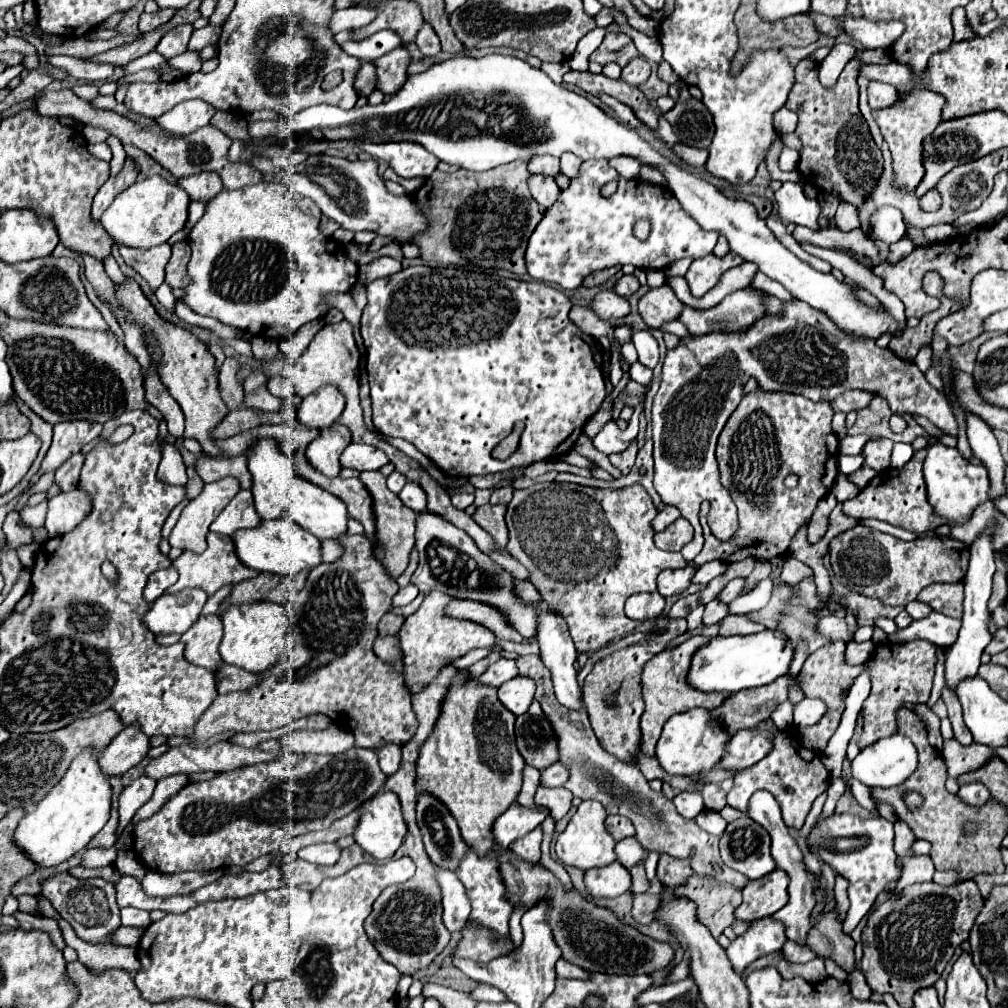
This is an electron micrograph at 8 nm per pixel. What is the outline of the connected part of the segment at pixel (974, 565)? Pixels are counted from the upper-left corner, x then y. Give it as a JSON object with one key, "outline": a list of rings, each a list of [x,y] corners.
{"outline":[[[988,526],[984,532],[980,532],[980,536],[970,544],[970,568],[968,574],[964,578],[964,618],[962,618],[962,628],[958,632],[958,640],[952,644],[950,652],[946,654],[946,662],[944,662],[944,678],[946,678],[946,686],[956,692],[956,686],[964,680],[964,678],[974,678],[978,674],[978,666],[980,666],[980,656],[984,652],[984,648],[988,646],[988,642],[992,640],[990,632],[988,632],[988,618],[990,618],[990,610],[986,606],[990,592],[992,592],[992,574],[996,570],[994,566],[994,548],[992,548],[992,538],[994,538],[994,526]]]}

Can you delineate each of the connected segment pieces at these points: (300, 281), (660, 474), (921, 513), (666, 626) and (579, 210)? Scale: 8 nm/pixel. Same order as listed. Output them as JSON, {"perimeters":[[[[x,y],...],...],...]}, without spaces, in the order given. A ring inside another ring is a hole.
{"perimeters":[[[[258,182],[240,190],[222,190],[206,206],[206,214],[196,222],[188,236],[192,258],[188,262],[188,274],[192,284],[182,298],[194,312],[220,320],[222,324],[240,328],[253,336],[272,340],[292,336],[306,322],[324,318],[332,308],[326,302],[326,294],[350,292],[358,280],[358,266],[346,258],[340,248],[328,246],[328,238],[320,232],[318,220],[300,210],[282,210],[280,214],[270,208],[270,202],[278,186]]],[[[796,300],[796,302],[786,302],[786,312],[784,312],[780,318],[768,314],[768,316],[764,316],[762,320],[758,320],[758,322],[756,322],[750,330],[746,330],[746,332],[736,332],[736,334],[712,332],[712,334],[706,334],[706,336],[682,338],[682,342],[678,344],[678,348],[670,350],[670,352],[666,354],[666,358],[664,358],[662,382],[660,382],[660,390],[658,390],[656,396],[654,396],[654,406],[652,406],[652,430],[654,430],[654,488],[656,492],[660,494],[662,502],[664,502],[664,504],[670,504],[670,506],[676,506],[676,508],[680,510],[680,516],[686,518],[686,520],[692,524],[692,528],[694,528],[694,538],[692,538],[692,542],[682,548],[684,560],[694,560],[694,558],[700,554],[700,550],[702,550],[704,538],[702,538],[702,528],[700,528],[700,522],[698,522],[698,510],[700,510],[702,500],[708,500],[708,496],[714,496],[714,494],[710,494],[712,490],[726,490],[726,488],[720,484],[720,478],[718,478],[718,464],[716,464],[716,458],[714,458],[714,448],[716,448],[718,434],[722,432],[726,420],[730,418],[730,414],[732,414],[732,412],[736,410],[736,406],[740,404],[740,390],[742,390],[742,386],[744,386],[742,380],[740,380],[740,374],[748,374],[748,376],[756,378],[760,390],[764,390],[764,392],[792,392],[792,394],[800,394],[800,396],[804,396],[804,398],[808,398],[808,400],[812,400],[812,402],[818,402],[818,400],[832,402],[832,400],[834,400],[836,396],[840,396],[844,390],[858,390],[858,388],[860,388],[860,390],[872,392],[872,394],[876,394],[876,396],[885,399],[894,413],[920,414],[920,416],[926,416],[926,418],[928,418],[932,424],[936,424],[942,432],[946,432],[946,434],[958,438],[958,422],[956,422],[956,418],[954,418],[952,406],[948,404],[948,400],[946,400],[936,388],[932,388],[932,386],[928,384],[928,380],[926,380],[924,374],[916,368],[914,362],[904,362],[904,360],[898,358],[892,350],[878,348],[876,342],[872,342],[872,340],[852,340],[852,338],[848,338],[848,336],[846,336],[844,332],[840,332],[840,330],[834,326],[834,322],[830,322],[822,312],[814,310],[812,306],[808,306],[808,304],[800,302],[800,300]]],[[[926,448],[916,452],[914,458],[900,470],[892,470],[892,474],[876,474],[874,480],[860,490],[860,494],[852,500],[846,500],[842,504],[842,512],[846,516],[852,518],[876,518],[876,520],[884,520],[888,524],[900,526],[904,530],[912,530],[912,532],[928,532],[934,530],[938,526],[944,524],[944,518],[936,516],[932,506],[928,504],[926,498],[926,484],[922,478],[922,462],[926,456]]],[[[658,618],[646,638],[598,660],[592,672],[584,680],[584,688],[582,688],[584,706],[588,710],[590,724],[602,748],[628,764],[632,764],[632,760],[640,752],[638,750],[640,748],[640,716],[644,712],[644,700],[642,700],[642,688],[640,688],[642,668],[652,656],[662,652],[672,638],[684,632],[686,632],[686,618]]],[[[606,160],[582,162],[580,176],[570,182],[568,190],[560,192],[558,202],[546,210],[542,222],[530,236],[526,250],[528,274],[534,280],[558,284],[564,290],[574,290],[582,280],[604,268],[634,264],[642,270],[664,270],[680,258],[704,258],[716,246],[718,234],[700,230],[694,218],[684,214],[680,202],[672,198],[672,192],[664,186],[656,186],[644,180],[626,180]],[[610,182],[618,182],[618,190],[602,198],[600,188]],[[638,218],[652,222],[652,232],[646,242],[640,242],[632,234],[632,226]]]]}

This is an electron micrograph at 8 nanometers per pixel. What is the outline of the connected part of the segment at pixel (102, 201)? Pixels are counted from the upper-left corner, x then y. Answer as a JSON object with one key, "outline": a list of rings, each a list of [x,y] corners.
{"outline":[[[128,158],[124,162],[122,172],[116,178],[108,178],[100,190],[94,196],[94,204],[92,204],[92,220],[100,222],[100,214],[104,214],[104,210],[112,204],[112,200],[116,198],[116,194],[124,192],[130,184],[134,184],[138,178],[138,172],[134,170],[134,162]]]}

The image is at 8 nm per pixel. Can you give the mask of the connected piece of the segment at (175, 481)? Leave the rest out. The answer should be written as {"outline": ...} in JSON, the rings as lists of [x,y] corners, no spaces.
{"outline":[[[162,420],[160,422],[160,442],[162,442],[162,462],[160,462],[160,468],[158,468],[158,478],[160,482],[168,482],[172,486],[184,486],[186,484],[186,466],[184,466],[184,460],[180,456],[180,452],[164,442],[164,436],[168,434],[168,428],[166,428],[166,422]]]}

